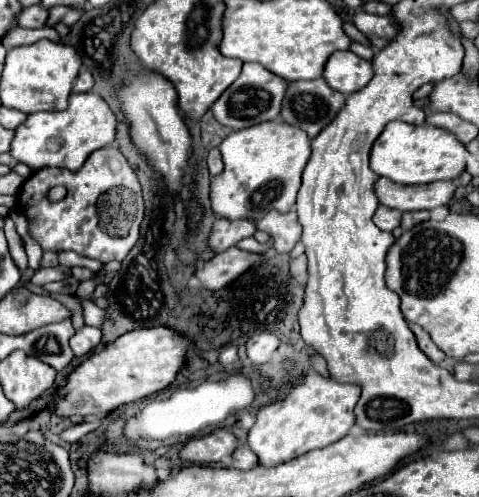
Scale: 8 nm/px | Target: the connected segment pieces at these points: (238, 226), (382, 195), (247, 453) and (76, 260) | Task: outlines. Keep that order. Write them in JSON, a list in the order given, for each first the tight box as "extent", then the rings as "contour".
[{"extent":[209,217,255,251],"contour":[[[219,217],[213,223],[209,247],[217,249],[217,251],[225,251],[225,249],[233,247],[237,241],[251,237],[253,233],[255,233],[255,221],[251,221],[247,217],[243,217],[239,221],[227,221],[225,217]]]},{"extent":[373,179,455,211],"contour":[[[379,179],[373,185],[373,191],[381,205],[405,211],[421,211],[435,209],[437,205],[447,205],[453,197],[455,183],[451,181],[435,181],[429,185],[397,185],[389,179]]]},{"extent":[229,445,259,471],"contour":[[[239,445],[239,447],[235,449],[235,453],[231,455],[231,463],[229,463],[229,465],[235,467],[235,469],[247,471],[247,469],[257,467],[259,461],[257,461],[257,455],[251,451],[249,445]]]},{"extent":[59,251,103,273],"contour":[[[61,251],[59,261],[61,261],[63,267],[75,267],[75,265],[79,265],[79,267],[87,267],[87,269],[91,269],[91,271],[95,271],[95,273],[103,269],[103,263],[101,263],[101,261],[95,261],[95,259],[77,255],[75,251]]]}]

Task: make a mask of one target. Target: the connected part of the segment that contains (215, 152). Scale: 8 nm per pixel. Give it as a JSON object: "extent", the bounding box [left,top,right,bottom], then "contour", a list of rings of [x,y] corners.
{"extent":[207,149,223,177],"contour":[[[211,149],[211,151],[209,151],[207,165],[209,165],[209,173],[211,173],[213,177],[223,171],[223,161],[221,161],[221,155],[219,155],[219,149]]]}

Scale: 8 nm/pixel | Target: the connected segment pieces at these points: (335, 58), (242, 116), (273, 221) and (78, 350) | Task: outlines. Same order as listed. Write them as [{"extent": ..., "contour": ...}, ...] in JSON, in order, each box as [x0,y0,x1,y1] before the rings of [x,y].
[{"extent":[323,51,373,95],"contour":[[[335,51],[325,65],[323,77],[335,91],[349,95],[373,79],[373,67],[353,51]]]},{"extent":[213,63,287,129],"contour":[[[245,63],[241,75],[235,79],[235,83],[223,91],[223,95],[213,103],[213,115],[215,119],[233,129],[245,129],[263,121],[271,121],[279,117],[279,109],[281,109],[281,101],[283,101],[283,93],[287,93],[287,81],[281,79],[275,73],[269,73],[269,69],[261,67],[259,63]]]},{"extent":[257,209,301,253],"contour":[[[296,209],[289,213],[271,211],[257,221],[257,229],[273,237],[273,247],[277,253],[289,253],[301,237],[301,225],[297,219]]]},{"extent":[69,325,101,357],"contour":[[[85,325],[71,337],[69,345],[77,357],[83,357],[83,355],[91,353],[99,345],[99,341],[101,341],[101,329]]]}]

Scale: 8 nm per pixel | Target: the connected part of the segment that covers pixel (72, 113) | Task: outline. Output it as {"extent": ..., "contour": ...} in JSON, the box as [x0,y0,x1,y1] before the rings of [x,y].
{"extent":[9,93,115,171],"contour":[[[73,93],[65,111],[39,111],[29,115],[27,121],[15,129],[9,153],[31,169],[67,167],[69,171],[77,171],[95,149],[113,143],[115,123],[113,111],[97,93]]]}

